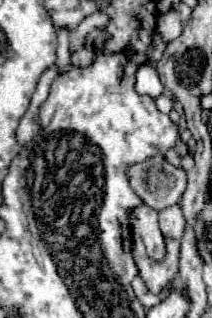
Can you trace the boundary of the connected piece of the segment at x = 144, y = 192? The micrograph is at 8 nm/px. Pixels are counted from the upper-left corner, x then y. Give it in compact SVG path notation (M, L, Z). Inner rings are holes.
M152 156L140 164L128 166L126 178L136 196L158 212L178 204L186 190L186 172L172 166L164 156Z

